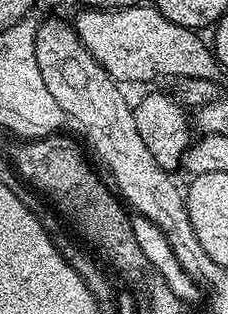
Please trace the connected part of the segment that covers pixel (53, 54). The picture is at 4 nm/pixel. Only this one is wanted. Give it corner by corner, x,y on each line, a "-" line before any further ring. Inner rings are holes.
63,19
42,20
35,34
35,48
37,69
41,69
41,77
45,80
45,86
49,88
49,94
57,100
57,105
61,105
64,116
70,122
72,119
83,130
83,135
87,138
88,145
95,150
96,157
107,166
114,190
122,198
127,197
126,202
138,216
153,222
164,233
167,243
185,270
188,267
191,267
191,271
195,271
195,267
207,267
209,253
206,253
201,241
197,239
196,230
193,229
193,223
189,218
186,196
182,188
179,189
171,179
172,174
157,165
157,161
146,148
145,141
137,130
134,108
123,96
124,88
95,60
93,53
82,43
74,26
68,21
66,23

